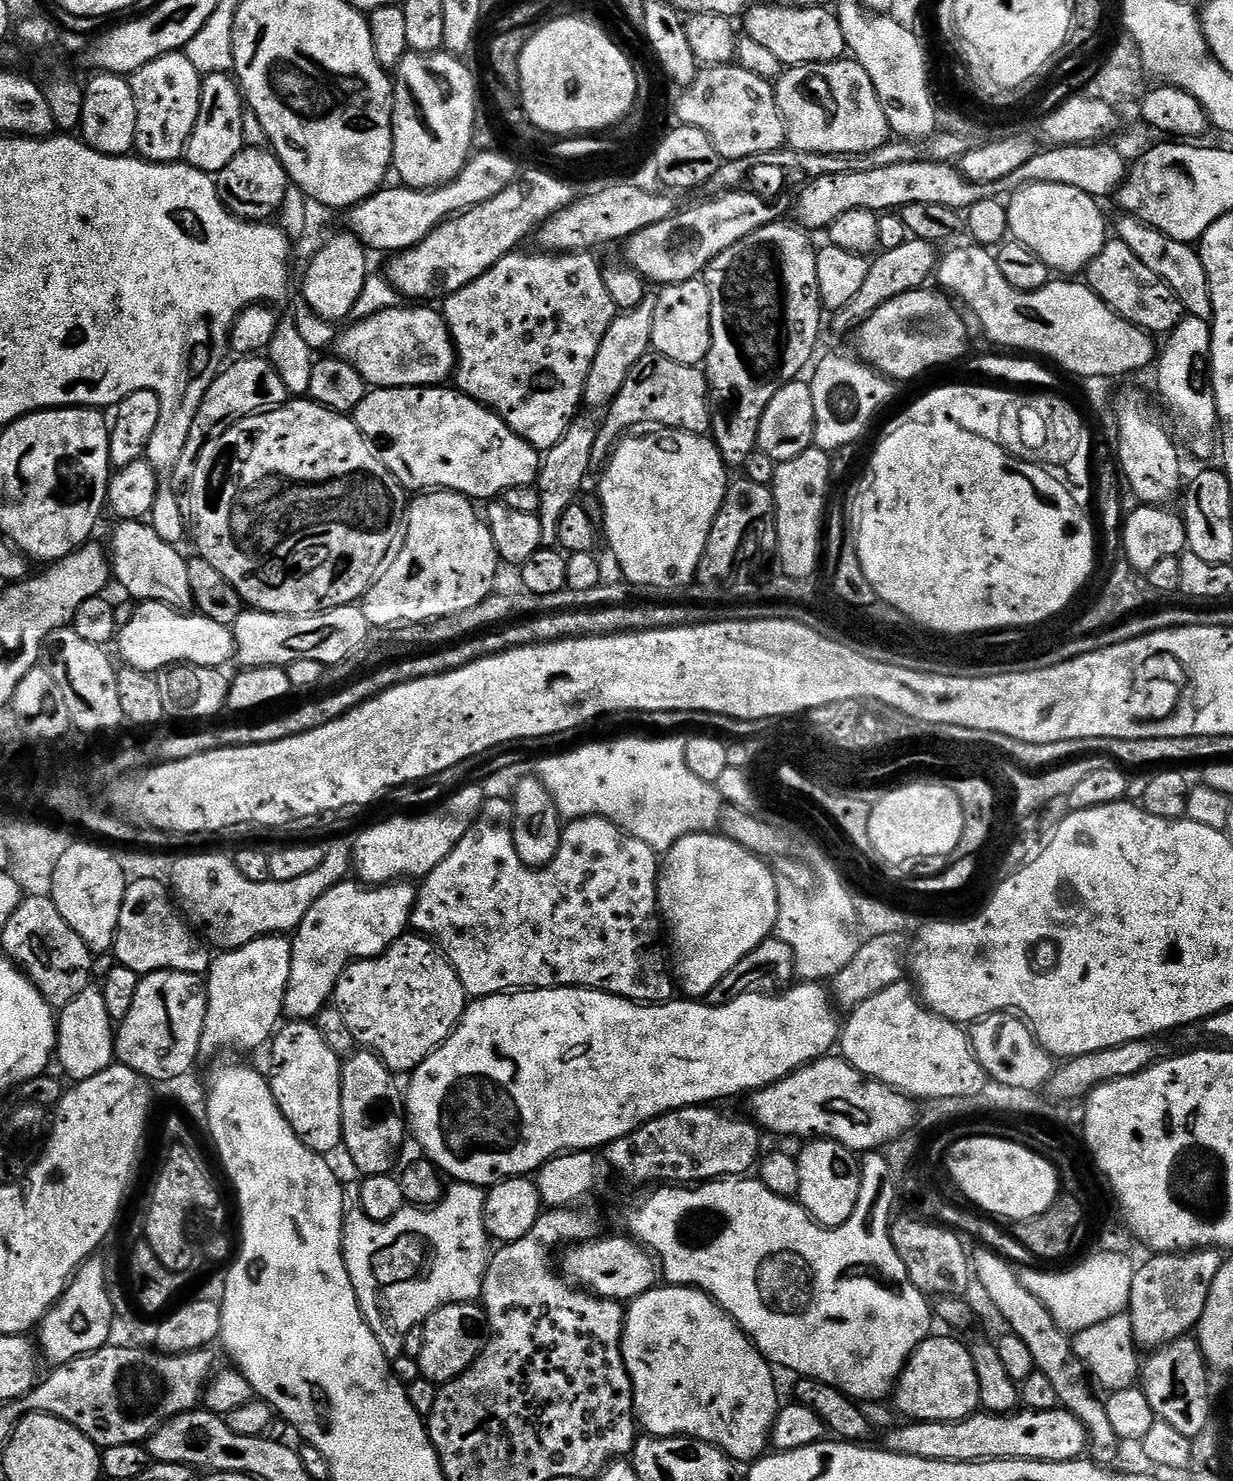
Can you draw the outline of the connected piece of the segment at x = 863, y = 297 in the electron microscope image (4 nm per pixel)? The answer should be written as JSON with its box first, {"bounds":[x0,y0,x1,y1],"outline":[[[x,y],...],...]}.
{"bounds":[832,238,938,333],"outline":[[[909,238],[906,243],[897,246],[894,250],[881,251],[870,263],[870,274],[866,274],[866,282],[862,290],[858,290],[858,294],[845,308],[835,309],[833,316],[836,317],[832,320],[833,330],[851,333],[861,320],[871,316],[874,310],[878,310],[878,306],[890,302],[890,298],[898,298],[898,294],[906,294],[914,288],[925,287],[931,276],[933,279],[938,268],[936,248],[937,245],[931,240]]]}

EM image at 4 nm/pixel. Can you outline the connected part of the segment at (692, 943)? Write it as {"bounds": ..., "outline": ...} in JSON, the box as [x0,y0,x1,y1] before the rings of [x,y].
{"bounds":[656,832,778,998],"outline":[[[696,832],[692,836],[682,838],[667,852],[660,864],[660,875],[656,882],[656,902],[658,911],[662,917],[663,927],[666,929],[666,936],[672,939],[672,948],[670,944],[670,960],[674,965],[674,980],[685,997],[688,998],[704,998],[707,997],[710,990],[714,990],[714,986],[718,986],[718,982],[722,982],[722,978],[726,974],[730,974],[730,970],[734,970],[734,966],[738,966],[738,962],[742,962],[742,958],[746,958],[746,954],[753,952],[764,940],[769,939],[773,935],[776,927],[776,919],[778,918],[778,880],[772,877],[772,872],[767,868],[765,861],[761,857],[756,856],[750,850],[746,850],[742,846],[738,846],[738,842],[734,842],[730,838],[726,838],[722,834],[713,834],[711,832]]]}

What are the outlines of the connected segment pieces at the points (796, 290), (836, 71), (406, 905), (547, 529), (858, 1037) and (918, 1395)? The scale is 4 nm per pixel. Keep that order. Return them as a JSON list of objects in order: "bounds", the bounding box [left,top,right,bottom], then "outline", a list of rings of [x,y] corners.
[{"bounds":[702,222,822,466],"outline":[[[777,222],[754,230],[746,238],[734,242],[734,246],[722,250],[722,254],[718,254],[718,258],[711,260],[702,273],[702,279],[710,290],[710,330],[712,331],[712,341],[710,342],[708,357],[706,357],[702,365],[703,371],[708,377],[712,402],[712,430],[710,435],[716,441],[724,463],[729,466],[735,466],[735,464],[736,466],[743,466],[748,455],[757,451],[756,439],[758,438],[758,430],[762,422],[762,414],[766,414],[766,406],[770,406],[770,398],[774,398],[774,394],[778,394],[778,390],[782,386],[793,383],[799,377],[796,375],[808,363],[810,363],[809,365],[813,363],[812,355],[815,354],[816,343],[820,340],[820,312],[822,313],[822,305],[820,303],[820,291],[818,290],[818,262],[816,261],[818,248],[817,245],[812,245],[812,240],[808,237],[811,235],[799,223],[791,223],[783,224],[783,222]]]},{"bounds":[774,58,890,154],"outline":[[[851,58],[831,60],[829,64],[798,64],[788,66],[781,71],[774,84],[776,90],[776,101],[778,110],[784,119],[784,129],[788,131],[787,143],[798,152],[817,152],[818,154],[866,154],[868,151],[878,150],[890,140],[890,129],[888,119],[882,110],[882,102],[878,102],[878,94],[874,90],[874,82],[870,82],[870,74],[862,70],[858,61]]]},{"bounds":[284,882,417,1021],"outline":[[[345,882],[336,884],[302,918],[292,942],[290,982],[284,995],[284,1013],[289,1021],[315,1021],[318,1013],[333,999],[338,978],[353,960],[380,956],[395,940],[409,931],[417,885],[393,882],[379,886]]]},{"bounds":[538,416,598,548],"outline":[[[583,416],[572,421],[572,425],[566,430],[563,438],[554,442],[554,446],[543,453],[540,461],[538,487],[542,506],[538,515],[542,522],[542,548],[556,548],[559,545],[562,514],[566,514],[570,505],[577,503],[582,492],[580,487],[583,486],[588,472],[593,471],[592,455],[594,454],[598,424],[590,417]]]},{"bounds":[839,982,986,1102],"outline":[[[901,982],[886,986],[886,990],[878,990],[878,994],[866,998],[866,1002],[847,1013],[848,1020],[846,1016],[840,1030],[839,1055],[864,1076],[895,1088],[916,1102],[981,1095],[985,1091],[986,1077],[968,1040],[967,1031],[961,1025],[931,1012],[920,999],[917,989],[909,984]]]},{"bounds":[894,1335,980,1422],"outline":[[[929,1335],[928,1339],[912,1351],[912,1357],[904,1361],[904,1371],[894,1385],[896,1408],[912,1422],[938,1422],[939,1420],[964,1420],[967,1416],[976,1415],[980,1408],[978,1394],[978,1374],[974,1374],[974,1358],[967,1343],[955,1340],[952,1336]]]}]

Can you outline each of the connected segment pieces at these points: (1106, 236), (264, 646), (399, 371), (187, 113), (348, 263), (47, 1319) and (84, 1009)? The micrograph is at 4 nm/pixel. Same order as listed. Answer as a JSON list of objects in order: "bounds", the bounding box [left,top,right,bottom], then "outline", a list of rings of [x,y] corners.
[{"bounds":[1007,184,1110,274],"outline":[[[1028,184],[1025,188],[1011,193],[1007,201],[1008,231],[1011,239],[1018,244],[1025,244],[1042,262],[1046,262],[1049,269],[1060,274],[1083,273],[1088,263],[1104,249],[1110,239],[1110,228],[1104,225],[1104,216],[1100,213],[1097,197],[1082,194],[1082,190],[1074,190],[1074,186],[1060,186],[1058,184]]]},{"bounds":[231,603,369,669],"outline":[[[359,603],[325,608],[310,614],[274,614],[259,610],[245,610],[231,625],[238,645],[238,660],[245,669],[256,667],[280,667],[299,660],[322,662],[326,666],[338,666],[347,656],[362,646],[369,630],[368,619]]]},{"bounds":[334,306,456,388],"outline":[[[397,306],[382,310],[373,316],[357,319],[356,324],[349,323],[345,332],[341,331],[334,341],[335,355],[341,360],[353,364],[364,378],[364,383],[372,388],[423,388],[440,386],[453,375],[456,366],[456,345],[443,315],[432,306]]]},{"bounds":[130,51,202,164],"outline":[[[178,51],[154,58],[154,62],[131,73],[130,83],[138,106],[135,151],[156,164],[179,161],[188,148],[200,109],[202,74],[194,66],[192,56]]]},{"bounds":[303,234,370,322],"outline":[[[355,234],[347,235],[332,237],[329,235],[317,256],[303,269],[305,270],[303,303],[309,304],[317,316],[329,322],[344,319],[347,321],[352,316],[354,306],[370,275],[369,253]]]},{"bounds":[38,1258,114,1365],"outline":[[[100,1258],[86,1260],[72,1277],[68,1289],[60,1295],[60,1300],[44,1316],[38,1325],[38,1348],[49,1365],[68,1364],[91,1352],[105,1347],[110,1338],[114,1311],[112,1296],[108,1293],[108,1276]]]},{"bounds":[55,986,115,1082],"outline":[[[90,986],[86,990],[82,990],[82,994],[78,994],[78,998],[71,1000],[66,1007],[59,1009],[56,1021],[55,1059],[58,1064],[60,1060],[65,1074],[70,1078],[69,1081],[79,1082],[86,1078],[94,1078],[94,1074],[102,1074],[102,1070],[106,1070],[114,1063],[115,1054],[114,1022],[110,1018],[110,1014],[106,1014],[106,998],[102,998],[99,987]]]}]

